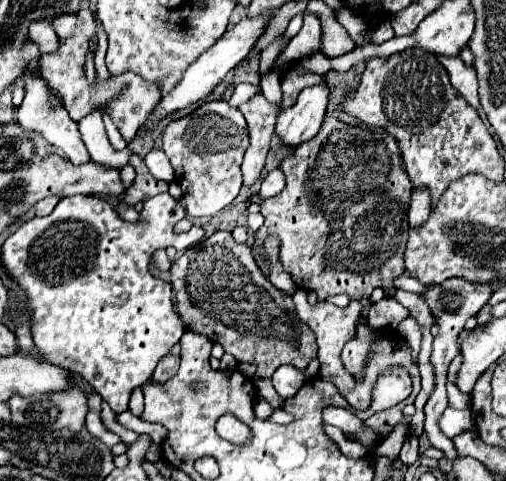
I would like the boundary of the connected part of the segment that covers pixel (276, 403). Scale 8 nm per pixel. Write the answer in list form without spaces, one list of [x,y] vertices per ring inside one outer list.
[[[253,378],[253,384],[257,388],[257,394],[261,398],[265,398],[273,408],[281,408],[283,406],[283,398],[279,398],[279,394],[275,392],[275,388],[273,388],[269,378]]]

